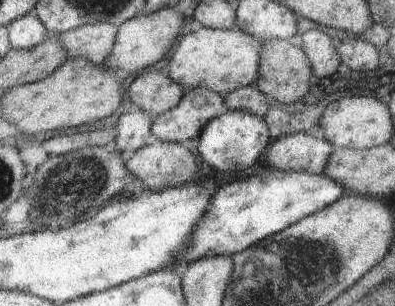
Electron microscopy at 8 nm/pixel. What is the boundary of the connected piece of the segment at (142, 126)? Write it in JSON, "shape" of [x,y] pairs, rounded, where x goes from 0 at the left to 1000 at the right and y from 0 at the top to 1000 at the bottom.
{"shape":[[[337,353],[334,366],[304,373],[294,399],[299,441],[289,444],[289,490],[309,500],[319,487],[354,493],[362,480],[390,471],[390,382],[365,359]]]}

